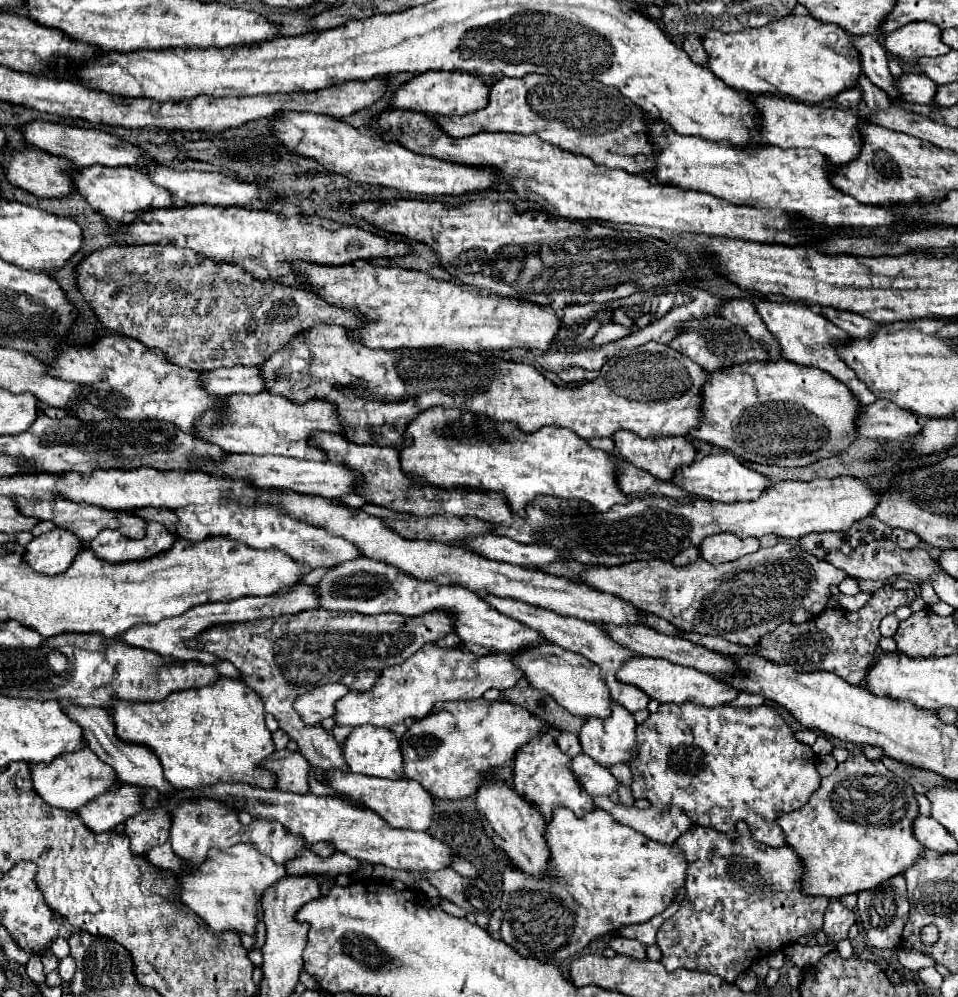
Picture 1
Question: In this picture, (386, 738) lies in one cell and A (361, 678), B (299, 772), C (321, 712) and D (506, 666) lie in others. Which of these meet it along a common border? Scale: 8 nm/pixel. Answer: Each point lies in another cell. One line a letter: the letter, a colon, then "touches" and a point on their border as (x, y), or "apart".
A: apart
B: apart
C: apart
D: touches (372, 725)

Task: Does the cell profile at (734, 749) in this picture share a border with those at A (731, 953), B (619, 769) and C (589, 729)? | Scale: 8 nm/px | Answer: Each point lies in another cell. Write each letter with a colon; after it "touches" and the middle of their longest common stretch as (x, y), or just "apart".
A: touches (735, 833)
B: touches (631, 774)
C: touches (636, 745)

